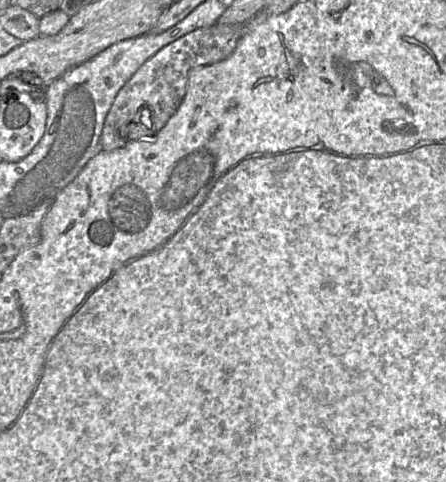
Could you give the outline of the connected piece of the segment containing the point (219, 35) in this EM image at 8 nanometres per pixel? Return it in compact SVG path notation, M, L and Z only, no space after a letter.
M249 22L234 25L215 23L199 28L163 47L145 61L117 93L104 121L100 149L111 151L130 141L154 136L180 106L186 94L189 72L194 67L211 65L229 57L248 28Z

